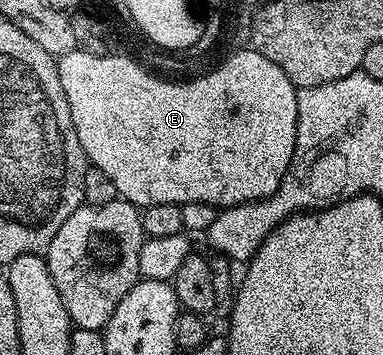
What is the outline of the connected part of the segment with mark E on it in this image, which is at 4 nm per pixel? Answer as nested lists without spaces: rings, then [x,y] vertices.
[[[81,48],[70,49],[69,52],[62,54],[58,58],[57,64],[59,66],[59,78],[61,79],[61,87],[65,91],[65,99],[71,108],[71,118],[73,119],[73,127],[77,131],[77,139],[81,139],[81,147],[85,151],[88,162],[94,168],[105,171],[105,175],[109,175],[109,179],[113,182],[113,187],[117,187],[119,197],[122,200],[128,201],[130,205],[136,207],[146,207],[148,205],[156,205],[157,203],[173,203],[177,206],[185,204],[207,204],[214,207],[226,207],[229,205],[240,205],[241,203],[249,203],[250,201],[260,201],[269,195],[273,195],[273,191],[277,191],[277,187],[281,187],[281,179],[285,179],[285,171],[289,171],[289,163],[293,159],[293,151],[295,150],[295,140],[297,139],[297,87],[289,79],[289,75],[285,75],[285,71],[281,71],[281,67],[277,67],[277,63],[269,63],[269,59],[265,59],[265,55],[258,54],[257,51],[241,50],[239,52],[232,52],[230,55],[224,56],[222,60],[216,64],[215,72],[211,73],[211,77],[207,80],[180,80],[176,83],[174,80],[163,81],[163,77],[156,75],[151,81],[147,81],[145,74],[140,73],[137,64],[129,65],[126,59],[102,57],[101,55],[93,55],[86,53]]]

